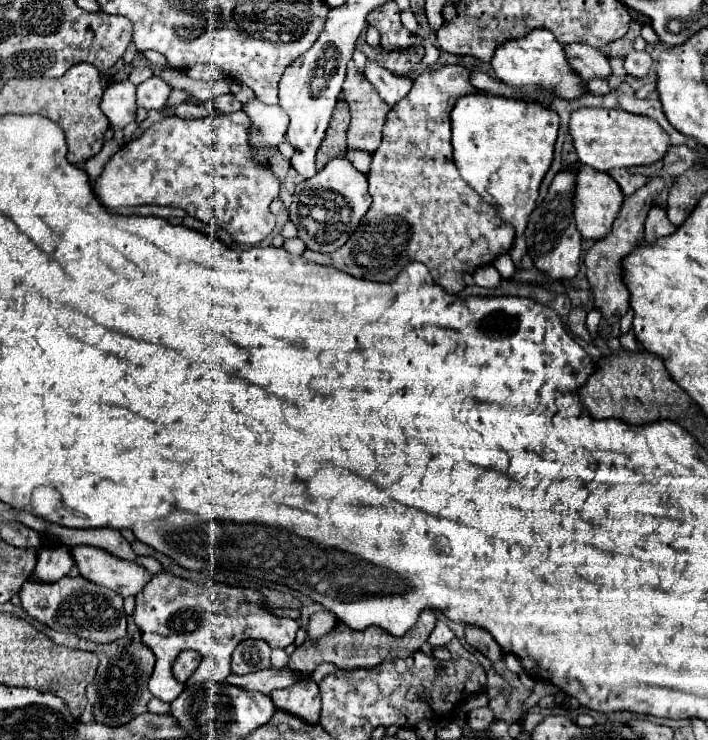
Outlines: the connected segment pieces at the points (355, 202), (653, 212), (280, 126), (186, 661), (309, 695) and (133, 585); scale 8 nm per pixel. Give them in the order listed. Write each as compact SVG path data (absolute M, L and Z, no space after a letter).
M334 157L326 163L322 171L318 171L312 179L308 179L308 187L328 187L332 191L340 191L340 195L346 195L348 205L352 207L352 215L348 215L348 223L344 223L344 231L336 235L336 239L348 241L348 237L358 229L360 219L364 213L370 209L372 197L368 193L368 179L364 173L360 173L350 159L344 157Z
M652 207L646 219L646 243L656 243L658 239L664 239L668 235L672 235L676 231L676 227L672 227L672 223L668 223L666 211L660 207Z
M254 99L242 107L252 119L250 143L258 149L258 161L272 161L276 145L284 139L288 129L288 115L280 107L264 105Z
M182 651L172 667L176 681L186 683L190 679L190 675L200 667L200 663L202 663L202 657L196 655L196 651Z
M300 681L286 689L274 689L270 697L278 709L284 709L296 717L304 717L308 723L318 723L320 693L316 681Z
M88 545L72 547L72 557L80 569L80 575L96 585L116 591L122 597L138 595L152 577L142 565L136 565L134 561L122 561L102 549Z

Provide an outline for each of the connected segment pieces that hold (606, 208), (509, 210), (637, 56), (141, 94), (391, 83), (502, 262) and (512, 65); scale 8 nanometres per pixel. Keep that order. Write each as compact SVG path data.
M582 165L578 169L578 185L576 185L576 197L574 197L574 219L578 225L578 231L584 239L604 239L612 231L612 223L616 219L616 213L620 211L624 203L624 195L618 187L618 183L604 171L596 171L588 165Z
M486 91L458 99L452 109L452 147L462 179L484 201L490 201L496 215L510 223L518 237L526 231L540 183L552 165L558 127L556 111L532 101L508 99Z
M632 51L632 53L628 53L628 57L624 59L624 69L626 69L628 75L632 75L632 77L644 77L650 67L652 67L652 59L650 59L648 53Z
M152 75L150 79L146 79L144 83L140 83L136 87L136 95L138 95L138 107L144 109L162 109L170 97L172 87L160 77L160 75Z
M368 63L366 65L366 71L364 71L366 79L376 87L376 91L380 93L380 97L394 105L396 101L404 99L412 87L412 79L410 77L400 77L384 67L378 67L376 63Z
M500 255L500 257L496 257L496 261L494 261L494 267L498 269L498 273L502 275L502 277L512 277L514 275L514 263L512 263L512 259L510 259L510 255Z
M534 29L520 39L508 39L500 43L494 51L492 67L496 71L496 77L502 83L526 93L534 93L536 87L544 87L554 91L558 97L566 97L566 99L576 99L582 95L582 89L580 89L582 81L568 67L562 45L556 43L554 35L548 29Z

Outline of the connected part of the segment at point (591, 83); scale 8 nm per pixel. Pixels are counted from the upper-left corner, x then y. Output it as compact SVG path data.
M601 78L590 79L587 84L588 88L594 93L594 95L606 95L606 93L611 91L608 82Z

